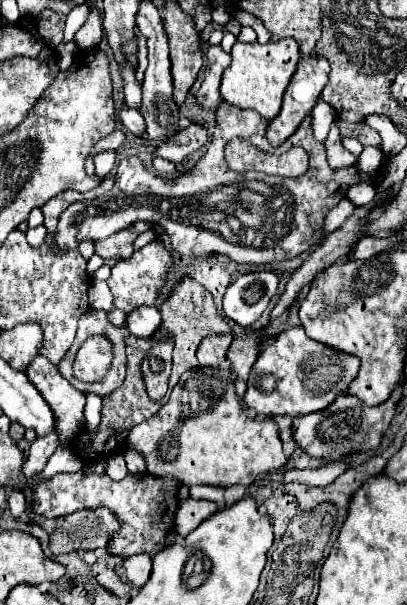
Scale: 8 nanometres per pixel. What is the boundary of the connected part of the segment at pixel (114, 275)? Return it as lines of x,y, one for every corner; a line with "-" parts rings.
153,240
145,248
133,252
131,258
119,260
111,268
111,276
107,280
107,284
115,296
115,308
129,314
139,306
155,306
155,302
159,298
159,290
165,286
167,274
173,268
175,268
175,258
173,258
171,250
167,250
161,240

